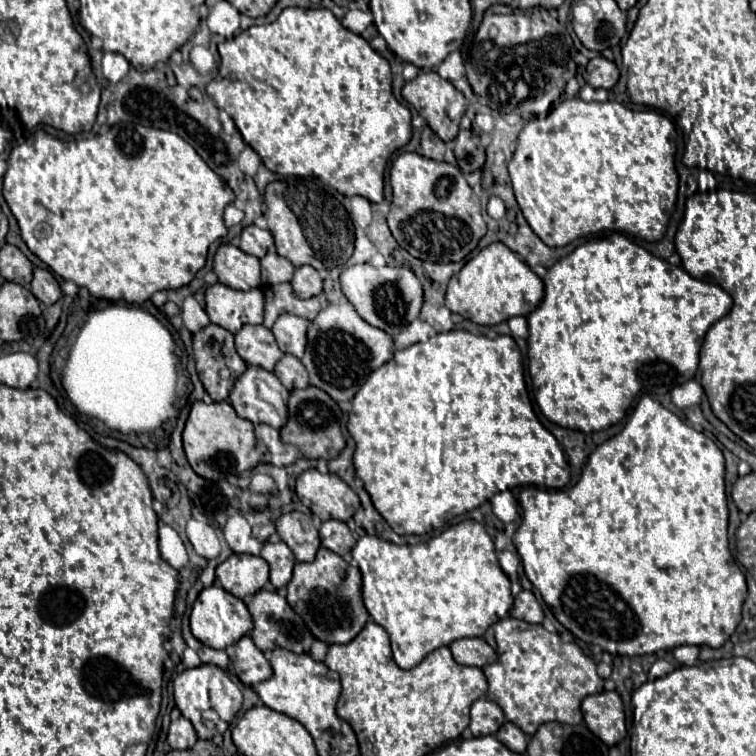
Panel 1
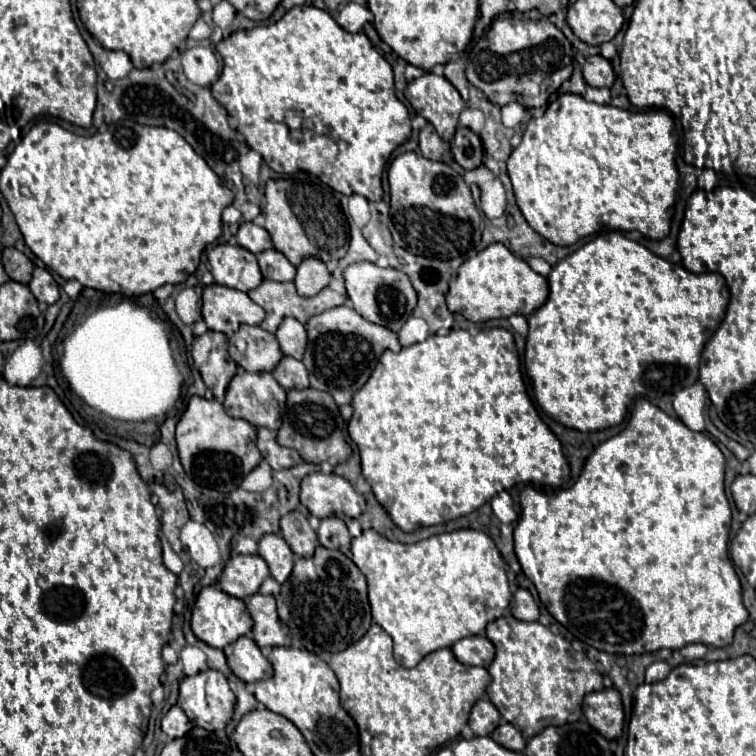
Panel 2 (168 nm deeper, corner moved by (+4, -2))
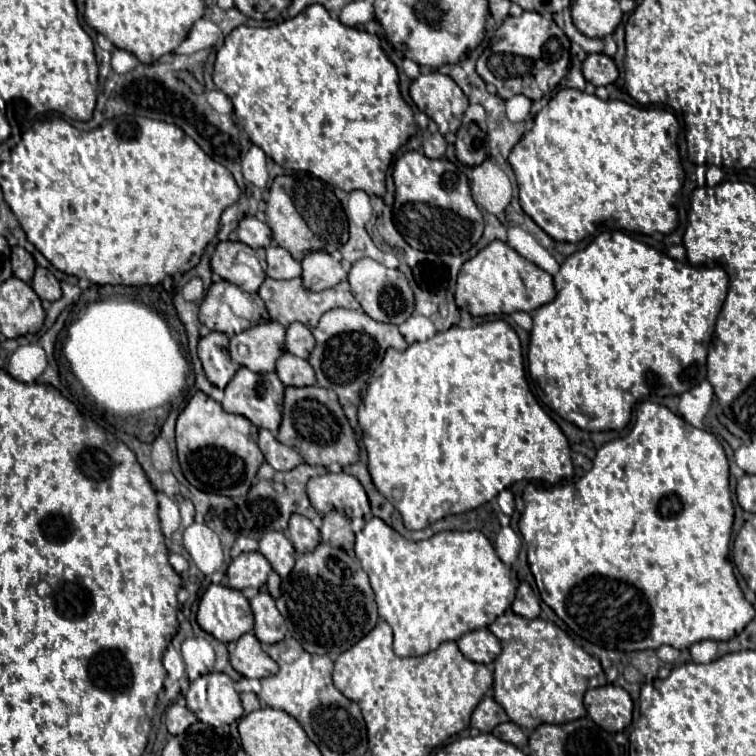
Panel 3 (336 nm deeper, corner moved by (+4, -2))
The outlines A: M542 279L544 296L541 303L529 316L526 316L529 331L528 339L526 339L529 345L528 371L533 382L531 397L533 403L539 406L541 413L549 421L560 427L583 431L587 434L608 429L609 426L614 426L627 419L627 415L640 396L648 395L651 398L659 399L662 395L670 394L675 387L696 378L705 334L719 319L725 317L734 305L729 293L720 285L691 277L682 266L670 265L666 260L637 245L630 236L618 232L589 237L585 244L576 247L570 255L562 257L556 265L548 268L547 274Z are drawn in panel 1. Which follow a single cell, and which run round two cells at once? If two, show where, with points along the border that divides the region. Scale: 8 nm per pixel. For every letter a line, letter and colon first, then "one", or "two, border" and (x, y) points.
A: one

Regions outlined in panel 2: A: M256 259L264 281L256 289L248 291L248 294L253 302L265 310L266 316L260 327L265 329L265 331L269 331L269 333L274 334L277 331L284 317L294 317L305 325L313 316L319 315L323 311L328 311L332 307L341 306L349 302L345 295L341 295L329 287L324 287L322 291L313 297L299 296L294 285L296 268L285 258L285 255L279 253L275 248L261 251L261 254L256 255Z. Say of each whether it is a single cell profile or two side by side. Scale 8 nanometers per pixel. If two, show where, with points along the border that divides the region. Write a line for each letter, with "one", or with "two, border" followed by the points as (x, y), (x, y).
A: two, border (264, 279), (279, 281), (293, 282)

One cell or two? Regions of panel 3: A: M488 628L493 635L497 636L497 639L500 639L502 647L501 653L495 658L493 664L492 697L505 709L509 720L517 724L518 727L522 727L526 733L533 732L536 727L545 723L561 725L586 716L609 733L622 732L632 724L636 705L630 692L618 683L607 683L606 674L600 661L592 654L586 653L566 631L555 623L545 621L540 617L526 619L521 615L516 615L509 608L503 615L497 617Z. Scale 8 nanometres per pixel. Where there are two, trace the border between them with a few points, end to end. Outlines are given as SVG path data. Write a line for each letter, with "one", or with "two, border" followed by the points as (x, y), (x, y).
A: two, border (606, 684), (591, 687), (584, 693), (583, 704), (588, 715)

